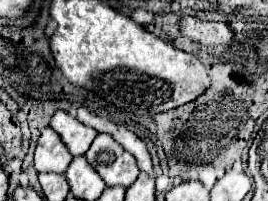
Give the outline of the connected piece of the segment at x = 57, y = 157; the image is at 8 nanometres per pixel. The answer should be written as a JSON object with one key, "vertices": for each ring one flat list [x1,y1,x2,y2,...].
{"vertices":[[45,128,35,148,35,170,65,174,71,160,73,156,69,154,69,150,65,150,65,144,61,142,61,138,57,138,57,132,51,128]]}

